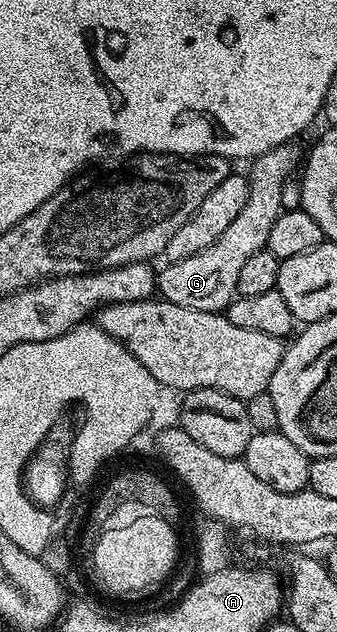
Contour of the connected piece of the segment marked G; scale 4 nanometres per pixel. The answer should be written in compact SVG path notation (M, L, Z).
M293 142L280 145L268 153L259 155L249 164L248 201L244 201L244 209L232 220L232 225L208 245L196 257L184 257L179 263L167 262L163 271L156 275L156 291L161 298L172 305L180 305L184 309L200 309L201 311L225 312L230 306L231 299L236 295L236 280L240 274L240 268L248 262L252 253L260 253L266 250L268 233L272 230L272 224L283 210L281 205L281 193L288 184L290 174L295 171L300 163L298 151Z

